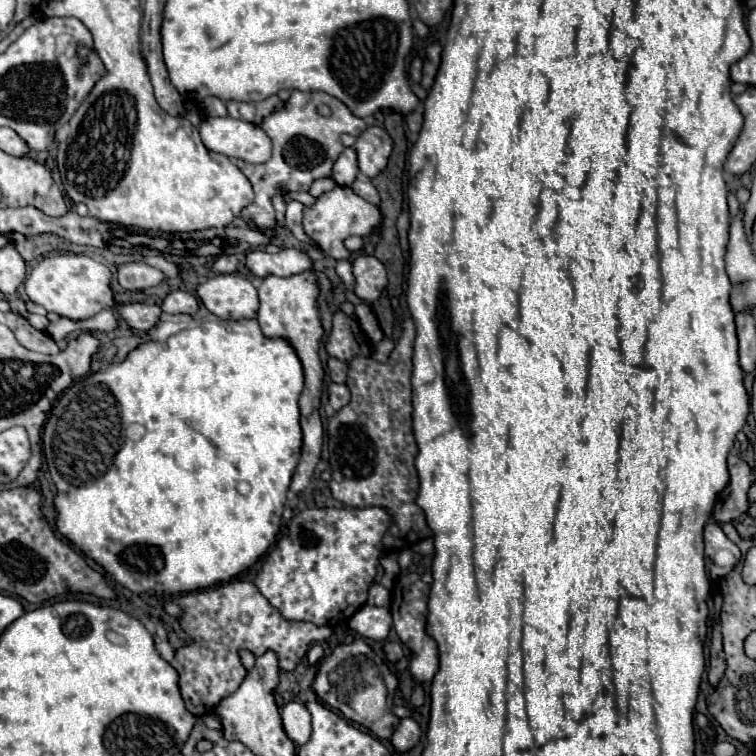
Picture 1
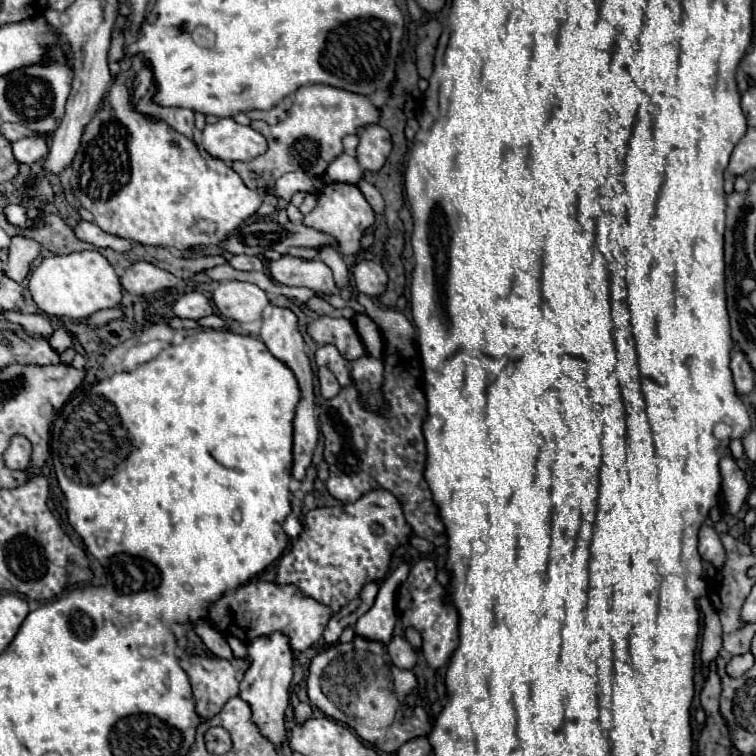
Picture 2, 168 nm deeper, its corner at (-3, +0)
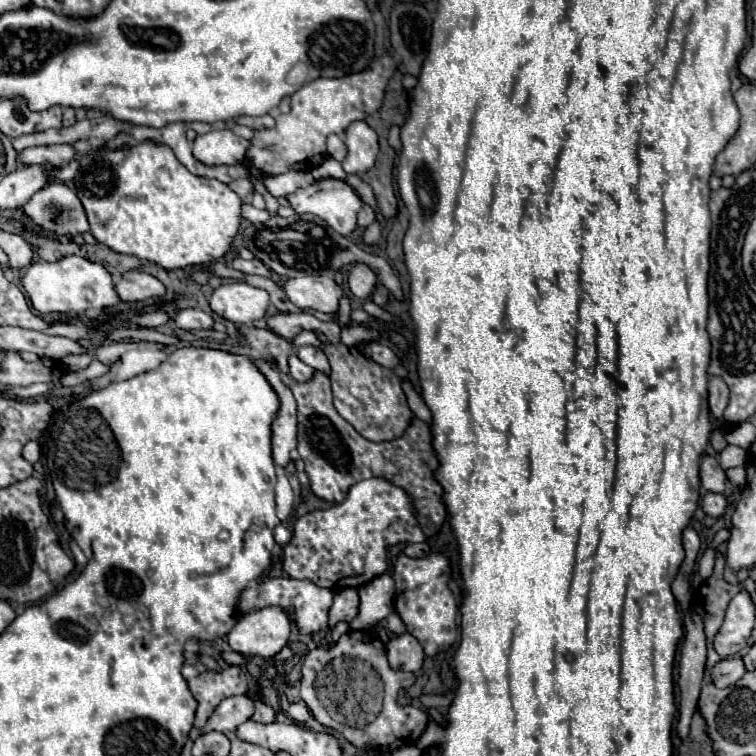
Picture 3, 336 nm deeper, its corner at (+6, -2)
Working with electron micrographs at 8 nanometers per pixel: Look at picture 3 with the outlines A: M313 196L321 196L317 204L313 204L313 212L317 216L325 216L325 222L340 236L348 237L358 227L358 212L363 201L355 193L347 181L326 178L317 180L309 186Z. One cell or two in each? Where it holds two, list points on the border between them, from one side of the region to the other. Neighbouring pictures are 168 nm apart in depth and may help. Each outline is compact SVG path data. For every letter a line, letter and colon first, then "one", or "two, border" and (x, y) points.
A: one

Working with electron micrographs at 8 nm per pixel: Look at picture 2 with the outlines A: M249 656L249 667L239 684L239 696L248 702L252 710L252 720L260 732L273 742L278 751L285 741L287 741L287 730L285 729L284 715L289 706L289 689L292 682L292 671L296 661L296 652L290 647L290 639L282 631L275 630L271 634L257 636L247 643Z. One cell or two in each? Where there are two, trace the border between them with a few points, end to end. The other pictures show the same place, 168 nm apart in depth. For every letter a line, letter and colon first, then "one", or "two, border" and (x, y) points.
A: one

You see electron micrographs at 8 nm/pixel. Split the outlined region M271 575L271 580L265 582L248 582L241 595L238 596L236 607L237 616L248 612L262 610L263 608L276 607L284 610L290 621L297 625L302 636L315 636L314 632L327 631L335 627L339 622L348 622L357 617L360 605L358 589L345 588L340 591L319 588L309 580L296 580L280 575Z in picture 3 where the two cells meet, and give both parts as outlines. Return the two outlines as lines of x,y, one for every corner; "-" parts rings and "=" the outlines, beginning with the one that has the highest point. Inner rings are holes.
271,575
271,580
265,582
248,582
241,595
238,596
236,607
237,616
245,615
248,612
262,610
263,608
276,607
284,610
290,621
297,625
299,634
302,636
315,636
314,632
328,630
328,614
331,609
334,591
327,588
319,588
309,580
296,580
280,575
=
345,588
334,593
331,609
328,614
328,630
339,622
348,622
357,617
360,597
358,589

